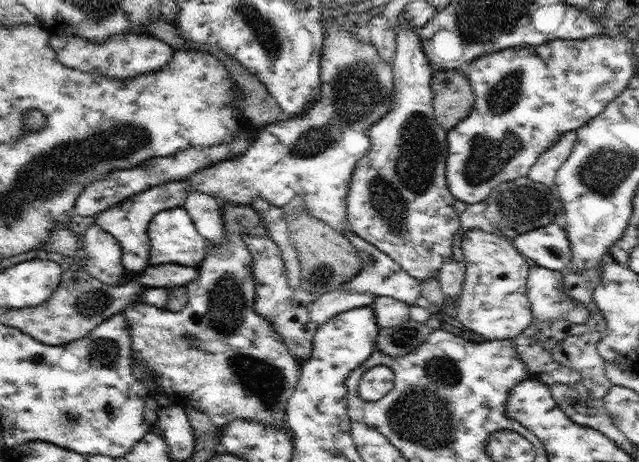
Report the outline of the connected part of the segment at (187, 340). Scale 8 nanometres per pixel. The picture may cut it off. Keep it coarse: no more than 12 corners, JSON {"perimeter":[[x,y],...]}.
{"perimeter":[[225,203],[176,313],[125,309],[148,389],[218,431],[281,425],[302,363],[254,309],[244,234]]}

